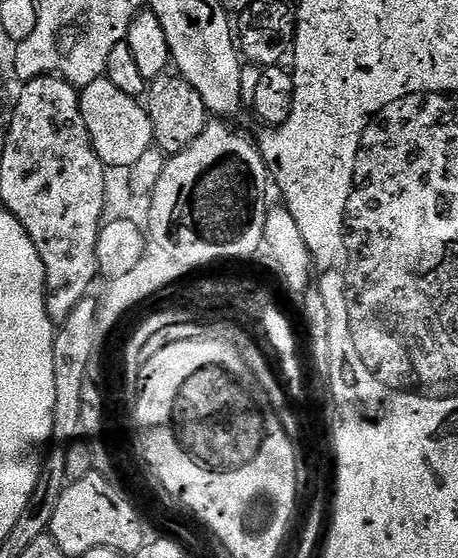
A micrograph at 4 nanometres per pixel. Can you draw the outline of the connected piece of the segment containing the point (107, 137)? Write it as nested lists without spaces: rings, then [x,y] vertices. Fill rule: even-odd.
[[[105,78],[92,82],[80,92],[80,114],[90,135],[92,146],[107,169],[132,168],[148,149],[155,147],[149,111],[141,99],[124,94]]]

